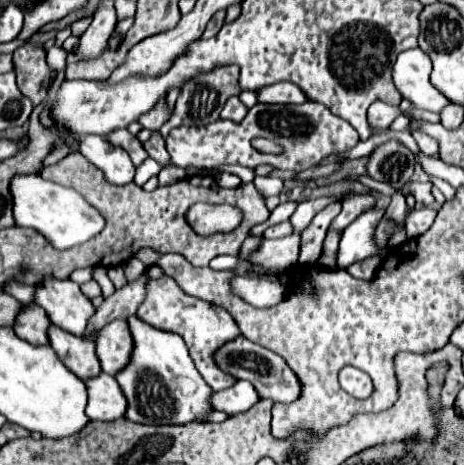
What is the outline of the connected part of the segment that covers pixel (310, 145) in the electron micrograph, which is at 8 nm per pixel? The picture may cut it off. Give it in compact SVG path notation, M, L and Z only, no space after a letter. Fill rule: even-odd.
M308 101L304 105L266 105L266 103L256 103L252 109L248 109L248 115L240 121L224 121L218 119L214 123L208 123L204 127L178 127L172 129L170 135L166 137L166 149L170 153L170 159L178 167L218 167L224 163L238 163L244 167L258 167L262 163L270 163L278 169L290 169L290 171L304 171L310 169L312 165L320 163L324 157L336 153L336 151L346 151L352 145L356 145L358 133L356 129L330 113L320 103ZM254 137L266 137L284 147L282 155L266 154L256 151L250 141Z

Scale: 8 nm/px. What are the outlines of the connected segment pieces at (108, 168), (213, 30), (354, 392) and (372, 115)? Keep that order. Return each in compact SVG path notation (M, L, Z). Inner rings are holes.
M84 135L80 139L78 151L104 173L104 179L112 185L126 185L134 179L134 163L120 147L106 143L100 135Z
M222 9L222 11L218 11L212 19L210 19L210 23L208 23L208 27L206 27L206 31L204 31L204 39L208 39L208 37L214 37L220 29L222 29L222 25L224 25L224 17L226 17L226 11Z
M344 367L340 371L340 385L348 395L352 395L356 399L368 399L374 391L370 375L366 375L364 371L354 369L354 367Z
M382 101L378 103L372 103L370 109L368 109L368 121L370 125L376 129L376 131L386 131L390 127L390 123L400 115L400 109L398 107L392 107L392 105L386 105Z

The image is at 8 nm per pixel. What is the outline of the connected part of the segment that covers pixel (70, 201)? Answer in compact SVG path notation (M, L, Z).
M36 173L14 175L10 179L10 193L14 201L16 225L42 231L42 235L46 235L46 239L50 239L52 245L58 249L86 243L104 227L104 217L78 191L74 191L72 187L58 185L54 181L46 181Z

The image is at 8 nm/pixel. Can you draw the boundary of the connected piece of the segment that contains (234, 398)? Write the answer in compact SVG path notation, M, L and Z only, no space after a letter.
M236 381L232 387L222 389L222 391L214 391L210 397L210 407L214 411L222 411L226 415L238 415L248 411L256 401L258 401L258 393L254 391L252 383L246 381Z

